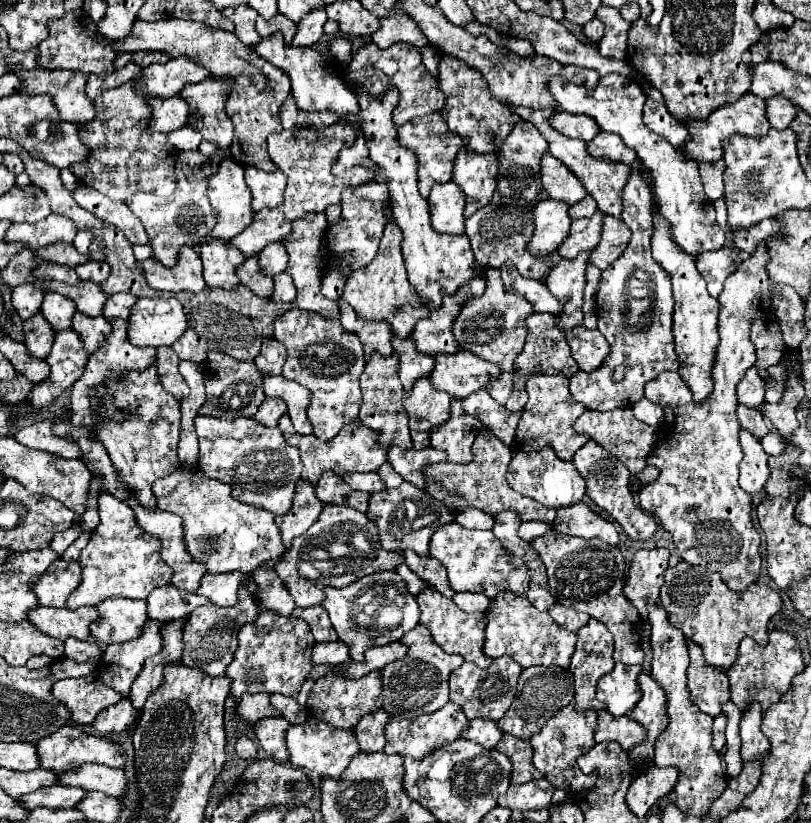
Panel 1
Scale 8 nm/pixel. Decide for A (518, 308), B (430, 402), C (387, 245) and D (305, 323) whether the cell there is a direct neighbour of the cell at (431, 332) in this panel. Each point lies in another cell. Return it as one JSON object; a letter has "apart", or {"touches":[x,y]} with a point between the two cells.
{"A":{"touches":[460,309]},"B":"apart","C":{"touches":[416,322]},"D":"apart"}

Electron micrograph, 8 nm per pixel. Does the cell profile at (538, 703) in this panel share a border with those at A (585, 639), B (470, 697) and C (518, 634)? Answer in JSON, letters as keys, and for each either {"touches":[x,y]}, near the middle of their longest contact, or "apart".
{"A":{"touches":[573,683]},"B":{"touches":[513,698]},"C":{"touches":[546,665]}}

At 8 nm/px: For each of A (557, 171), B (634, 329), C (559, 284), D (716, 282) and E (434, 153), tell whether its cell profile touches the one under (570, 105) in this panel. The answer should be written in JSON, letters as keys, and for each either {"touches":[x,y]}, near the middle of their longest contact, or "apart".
{"A":"apart","B":{"touches":[652,195]},"C":"apart","D":{"touches":[712,249]},"E":"apart"}

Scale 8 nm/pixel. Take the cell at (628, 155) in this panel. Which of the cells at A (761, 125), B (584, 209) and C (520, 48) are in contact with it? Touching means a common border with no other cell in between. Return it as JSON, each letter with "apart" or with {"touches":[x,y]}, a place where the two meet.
{"A":"apart","B":"apart","C":"apart"}

